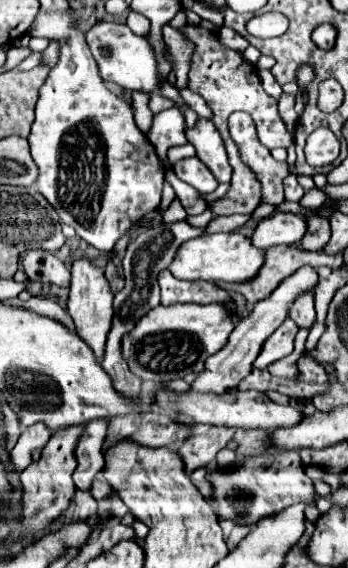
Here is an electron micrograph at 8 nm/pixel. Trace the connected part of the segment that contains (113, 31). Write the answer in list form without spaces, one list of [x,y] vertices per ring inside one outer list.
[[[96,22],[86,32],[86,42],[100,68],[102,80],[114,82],[126,90],[138,90],[138,92],[146,92],[146,94],[160,90],[162,76],[158,72],[158,60],[156,60],[152,44],[144,36],[134,34],[126,24]]]

